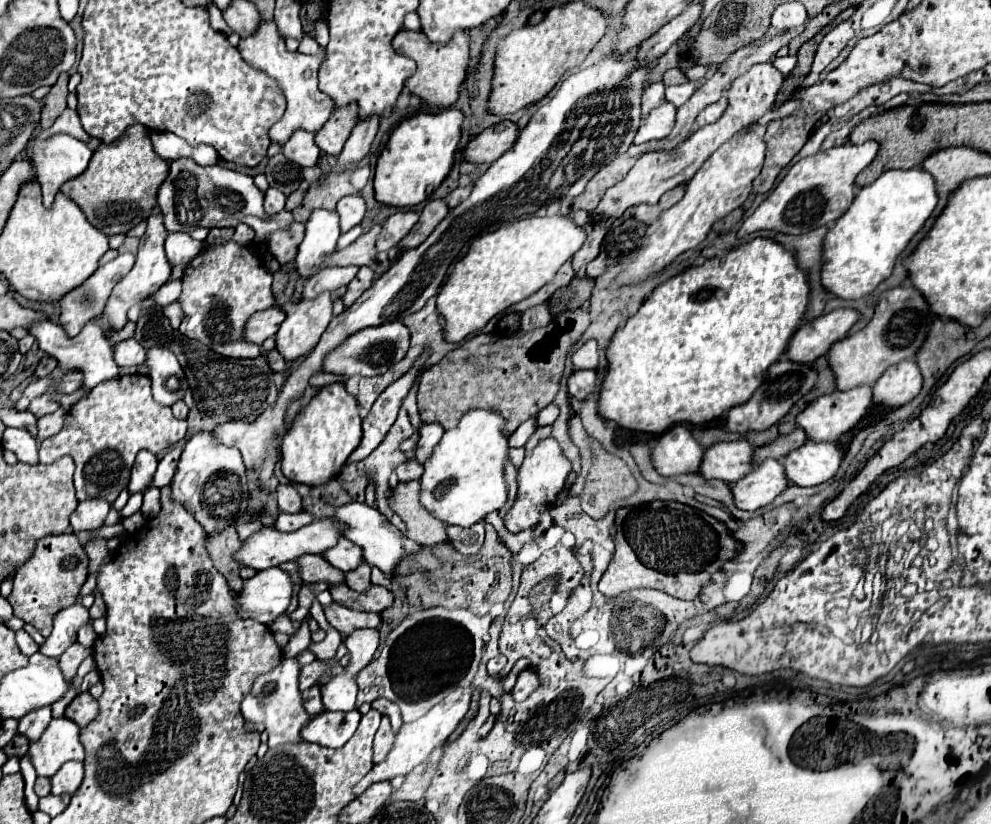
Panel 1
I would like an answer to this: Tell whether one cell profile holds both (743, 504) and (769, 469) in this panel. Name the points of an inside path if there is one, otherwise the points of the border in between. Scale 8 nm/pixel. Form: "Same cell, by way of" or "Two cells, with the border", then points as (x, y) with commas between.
Same cell, by way of (764, 484)

